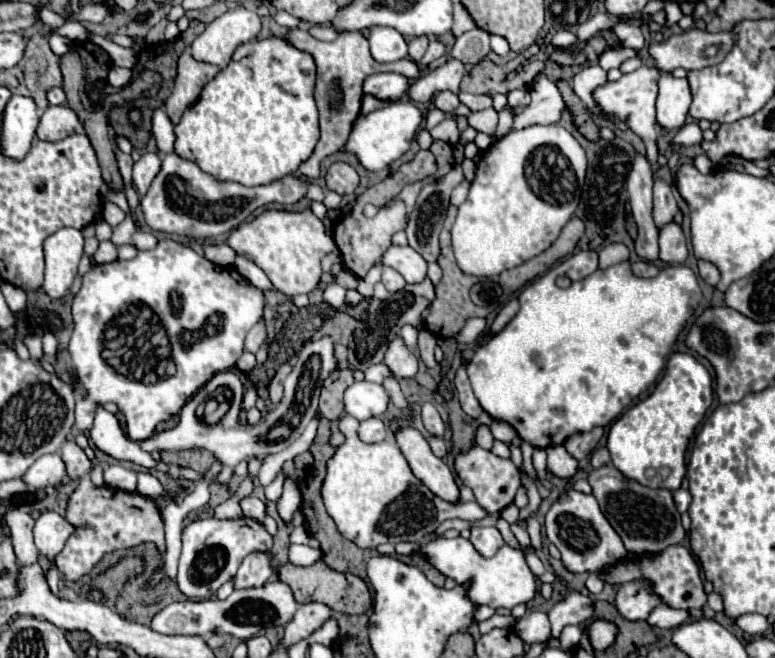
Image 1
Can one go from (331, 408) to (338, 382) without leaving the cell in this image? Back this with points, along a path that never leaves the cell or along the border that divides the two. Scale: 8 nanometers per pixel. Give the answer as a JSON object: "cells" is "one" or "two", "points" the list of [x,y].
{"cells":"one","points":[[334,395]]}

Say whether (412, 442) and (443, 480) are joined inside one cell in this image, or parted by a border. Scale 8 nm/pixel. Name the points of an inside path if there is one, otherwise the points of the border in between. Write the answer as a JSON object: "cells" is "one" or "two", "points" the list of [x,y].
{"cells":"one","points":[[431,461]]}

